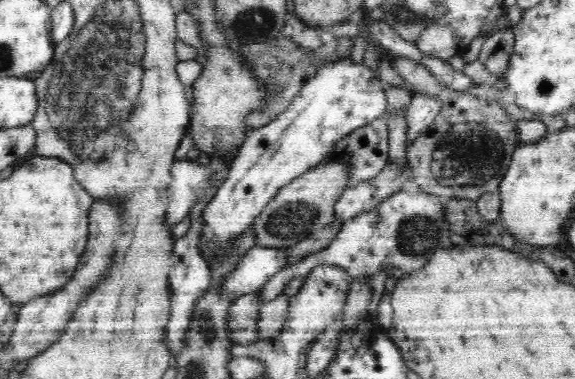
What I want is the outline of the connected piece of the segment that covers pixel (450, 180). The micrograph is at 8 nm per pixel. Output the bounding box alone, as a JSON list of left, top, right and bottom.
[381,51,520,202]

